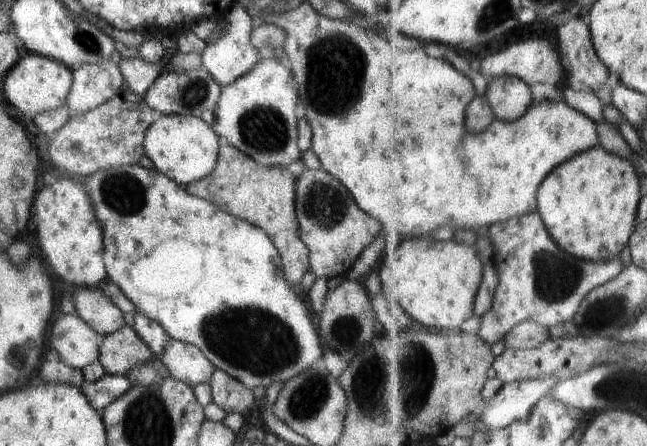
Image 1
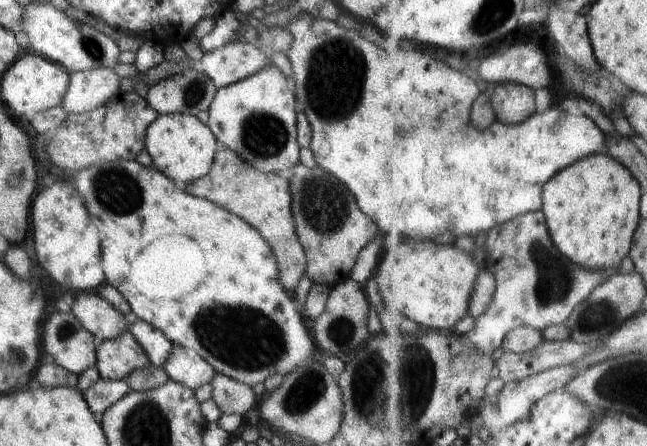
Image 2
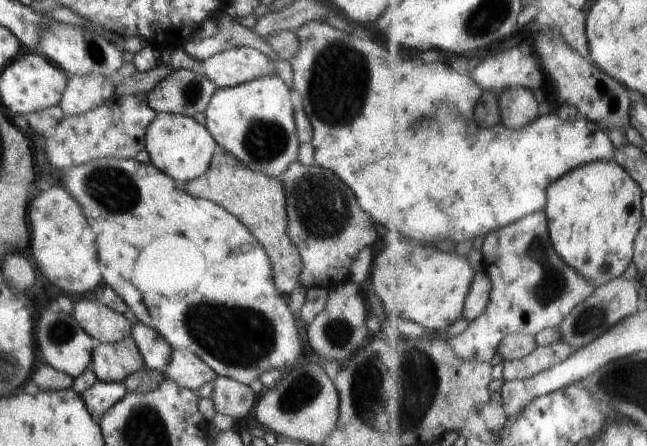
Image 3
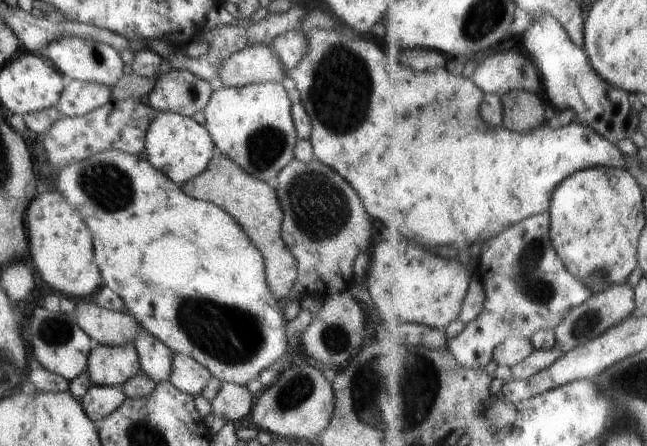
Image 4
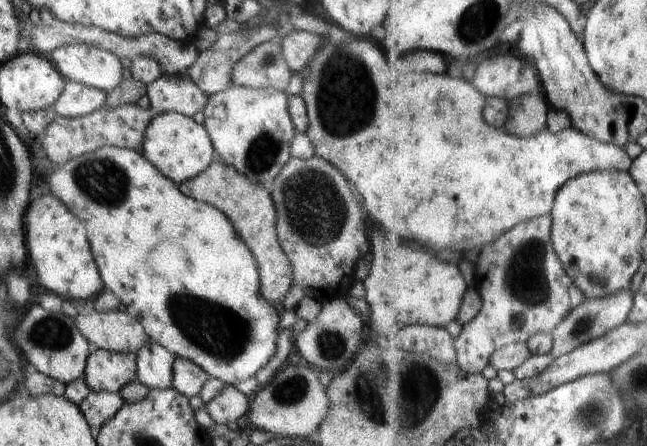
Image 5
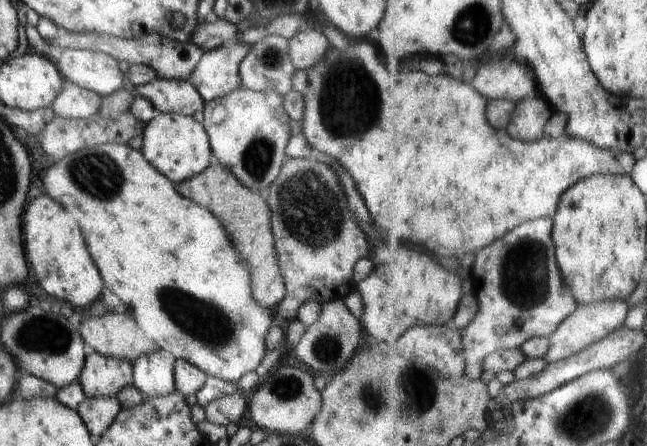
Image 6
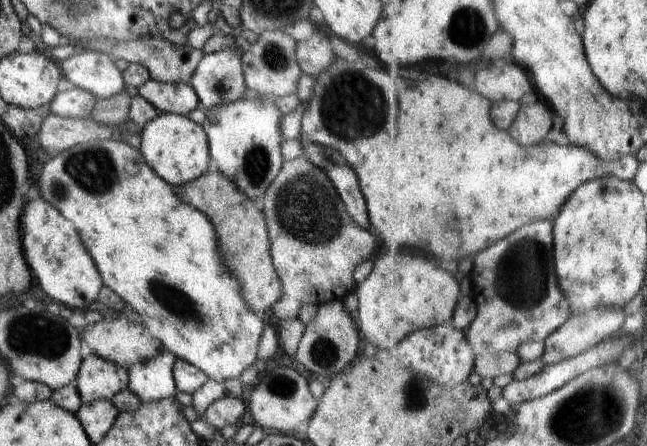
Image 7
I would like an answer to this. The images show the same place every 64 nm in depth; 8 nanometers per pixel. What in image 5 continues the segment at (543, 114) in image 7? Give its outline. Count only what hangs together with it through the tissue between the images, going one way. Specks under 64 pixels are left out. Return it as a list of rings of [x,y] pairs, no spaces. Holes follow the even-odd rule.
[[[526,94],[512,99],[509,107],[512,120],[508,122],[506,128],[512,134],[522,134],[522,136],[532,136],[536,132],[542,132],[546,128],[550,108],[550,102],[544,94]]]

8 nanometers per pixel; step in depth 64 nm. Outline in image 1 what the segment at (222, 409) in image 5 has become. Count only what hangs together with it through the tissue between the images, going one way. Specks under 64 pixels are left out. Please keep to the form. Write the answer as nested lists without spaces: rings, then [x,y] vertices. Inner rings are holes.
[[[214,369],[209,385],[213,402],[227,413],[242,414],[248,411],[254,403],[253,391],[248,390],[242,382],[222,370]]]

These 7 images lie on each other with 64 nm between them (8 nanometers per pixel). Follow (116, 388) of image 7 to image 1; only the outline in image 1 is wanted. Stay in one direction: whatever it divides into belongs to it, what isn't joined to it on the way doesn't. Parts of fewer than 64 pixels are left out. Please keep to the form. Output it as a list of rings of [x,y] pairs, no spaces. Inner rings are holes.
[[[130,321],[118,332],[104,336],[99,347],[98,362],[109,375],[124,376],[137,364],[146,364],[154,359],[142,338],[132,330]]]

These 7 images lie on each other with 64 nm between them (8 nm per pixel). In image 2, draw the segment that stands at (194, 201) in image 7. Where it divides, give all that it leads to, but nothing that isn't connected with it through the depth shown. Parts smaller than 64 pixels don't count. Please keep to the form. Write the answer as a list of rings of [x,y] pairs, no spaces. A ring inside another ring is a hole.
[[[220,146],[214,156],[210,172],[198,181],[183,186],[187,194],[194,194],[200,198],[208,198],[223,210],[228,210],[242,218],[250,226],[258,226],[256,230],[264,236],[268,246],[274,252],[280,284],[284,290],[292,290],[298,286],[305,276],[307,266],[306,256],[300,244],[296,232],[294,232],[294,220],[290,212],[290,182],[283,174],[264,173],[253,168],[248,162],[242,160],[232,150]]]

